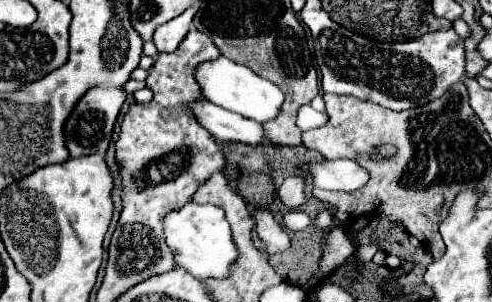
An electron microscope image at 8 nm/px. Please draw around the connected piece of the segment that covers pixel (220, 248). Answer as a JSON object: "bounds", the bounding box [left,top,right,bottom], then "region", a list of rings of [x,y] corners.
{"bounds":[162,202,238,278],"region":[[[190,202],[190,204],[182,206],[180,210],[172,210],[166,218],[162,218],[162,226],[164,226],[166,244],[174,254],[176,266],[188,270],[196,278],[210,278],[210,276],[212,278],[222,278],[222,276],[228,276],[228,268],[230,268],[232,260],[236,260],[238,252],[234,248],[234,242],[232,242],[232,236],[230,236],[230,224],[226,222],[226,218],[222,214],[222,208],[210,206],[210,204],[200,206],[196,202]]]}

